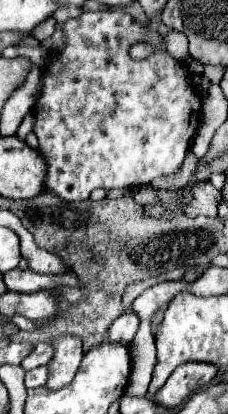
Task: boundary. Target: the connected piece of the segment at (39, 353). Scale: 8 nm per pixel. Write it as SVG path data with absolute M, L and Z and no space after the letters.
M39 342L39 344L35 346L33 354L29 354L29 356L21 362L21 368L23 368L23 370L31 370L31 368L37 368L37 366L47 364L49 358L51 358L51 352L53 352L53 350L49 350L49 344Z

